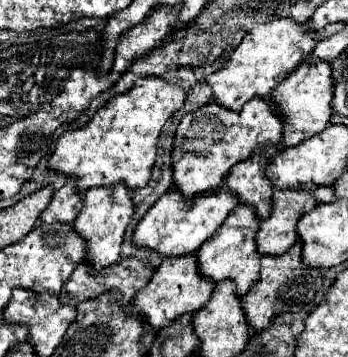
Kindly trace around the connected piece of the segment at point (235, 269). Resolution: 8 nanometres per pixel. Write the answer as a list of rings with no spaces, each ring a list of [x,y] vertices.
[[[238,205],[226,221],[220,225],[220,229],[202,243],[202,247],[196,251],[198,259],[198,271],[204,279],[218,283],[222,279],[232,279],[236,283],[236,295],[244,297],[248,289],[258,281],[260,273],[260,255],[256,255],[256,233],[258,233],[260,221],[256,219],[256,213],[248,205]]]

